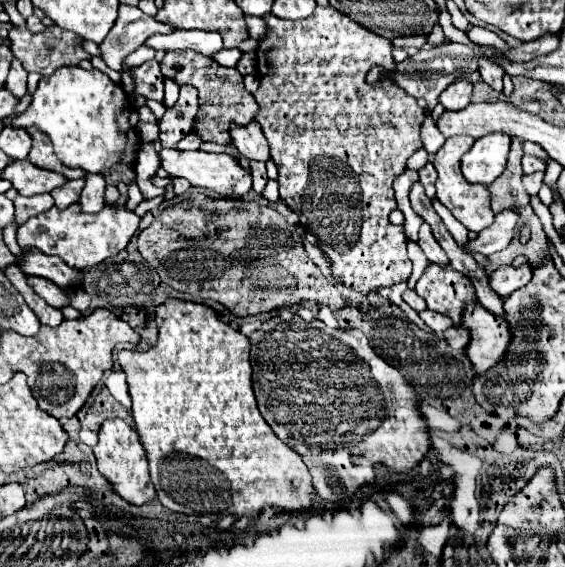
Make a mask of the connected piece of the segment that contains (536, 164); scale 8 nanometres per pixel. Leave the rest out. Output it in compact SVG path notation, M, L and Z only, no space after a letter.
M525 155L523 157L523 173L535 173L535 171L545 171L545 163L537 157L531 157L531 155Z

